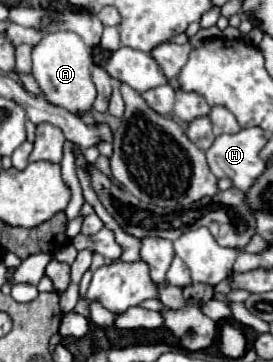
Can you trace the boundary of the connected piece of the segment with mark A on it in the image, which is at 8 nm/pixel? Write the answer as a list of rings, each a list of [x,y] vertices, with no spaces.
[[[57,30],[43,36],[41,44],[33,48],[33,76],[45,92],[45,100],[55,106],[63,106],[73,114],[87,112],[95,100],[95,84],[91,80],[91,48],[69,30]]]

